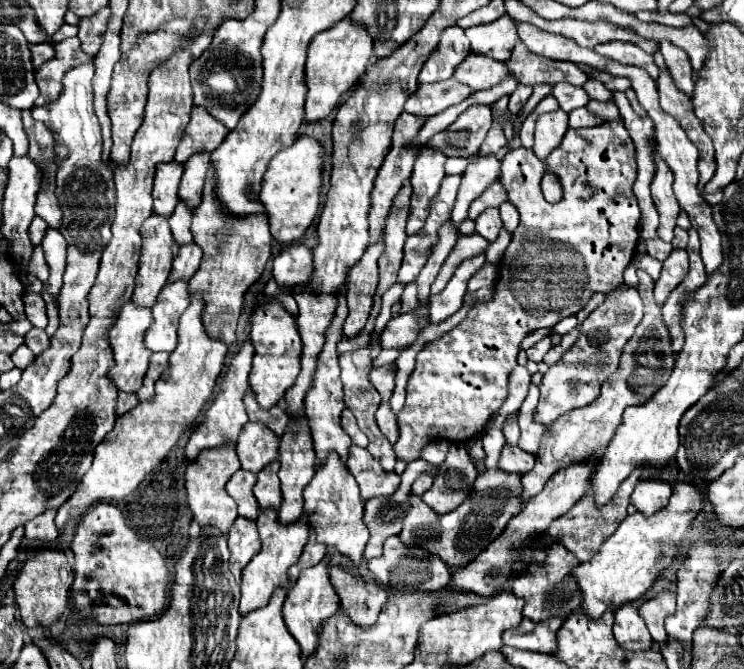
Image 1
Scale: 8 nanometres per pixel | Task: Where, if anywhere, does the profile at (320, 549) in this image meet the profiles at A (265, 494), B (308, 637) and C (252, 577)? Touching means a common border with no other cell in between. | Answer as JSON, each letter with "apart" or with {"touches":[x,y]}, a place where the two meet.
{"A":"apart","B":{"touches":[309,567]},"C":{"touches":[299,558]}}

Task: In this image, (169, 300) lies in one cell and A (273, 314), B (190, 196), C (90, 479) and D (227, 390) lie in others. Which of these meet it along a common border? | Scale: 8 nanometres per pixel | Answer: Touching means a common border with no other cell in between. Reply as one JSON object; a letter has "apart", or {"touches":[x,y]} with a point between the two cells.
{"A":"apart","B":"apart","C":{"touches":[177,324]},"D":"apart"}

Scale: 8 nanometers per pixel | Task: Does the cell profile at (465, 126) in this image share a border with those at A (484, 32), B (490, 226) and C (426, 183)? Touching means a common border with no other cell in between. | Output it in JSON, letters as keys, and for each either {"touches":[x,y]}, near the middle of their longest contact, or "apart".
{"A":"apart","B":"apart","C":{"touches":[438,150]}}

